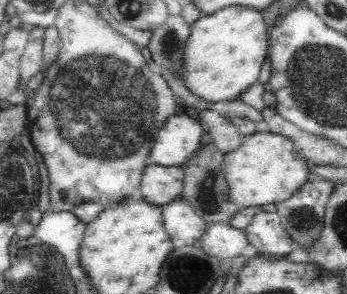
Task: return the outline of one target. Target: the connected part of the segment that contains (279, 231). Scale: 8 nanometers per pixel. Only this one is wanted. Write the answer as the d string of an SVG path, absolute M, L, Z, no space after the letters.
M260 210L254 216L252 223L244 229L244 232L248 245L252 245L260 256L286 257L286 255L290 255L299 246L298 240L292 234L286 232L281 218L276 212Z

